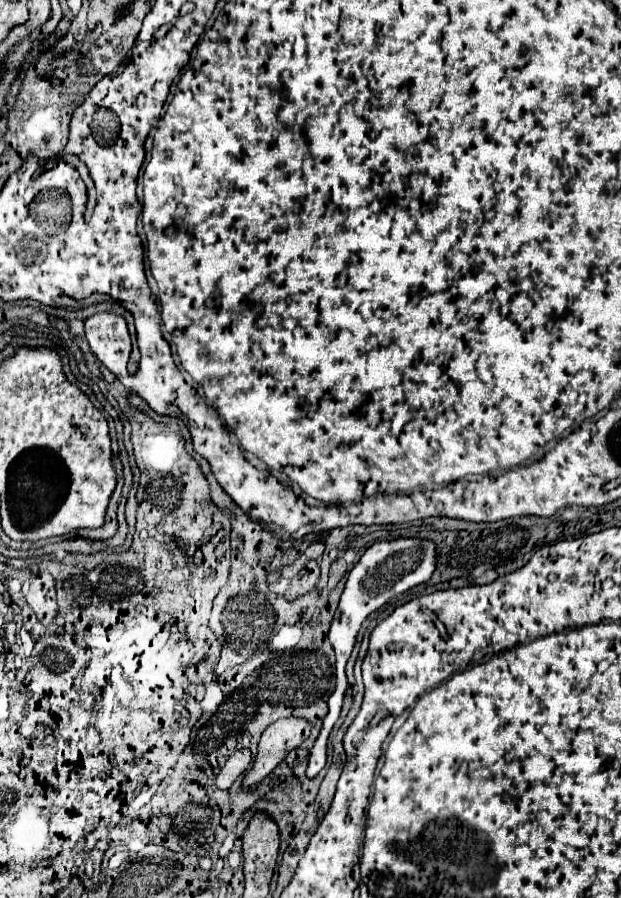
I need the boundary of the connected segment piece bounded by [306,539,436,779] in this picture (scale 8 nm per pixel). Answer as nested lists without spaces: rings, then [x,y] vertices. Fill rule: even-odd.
[[[394,539],[394,541],[376,541],[374,545],[370,545],[366,549],[366,553],[360,557],[360,561],[352,567],[352,571],[348,573],[344,591],[340,595],[340,603],[336,609],[336,615],[330,623],[330,631],[328,631],[328,639],[336,651],[336,689],[328,699],[328,715],[322,719],[322,729],[320,735],[314,741],[314,747],[310,749],[310,759],[308,759],[308,767],[306,767],[306,777],[314,779],[326,765],[326,743],[328,743],[328,735],[340,715],[340,707],[344,701],[344,691],[348,687],[346,681],[346,661],[352,653],[358,629],[362,625],[362,621],[376,609],[380,609],[384,603],[388,603],[392,597],[406,593],[408,589],[424,583],[430,579],[434,565],[436,565],[436,553],[434,553],[434,543],[432,541],[424,541],[424,539]]]

